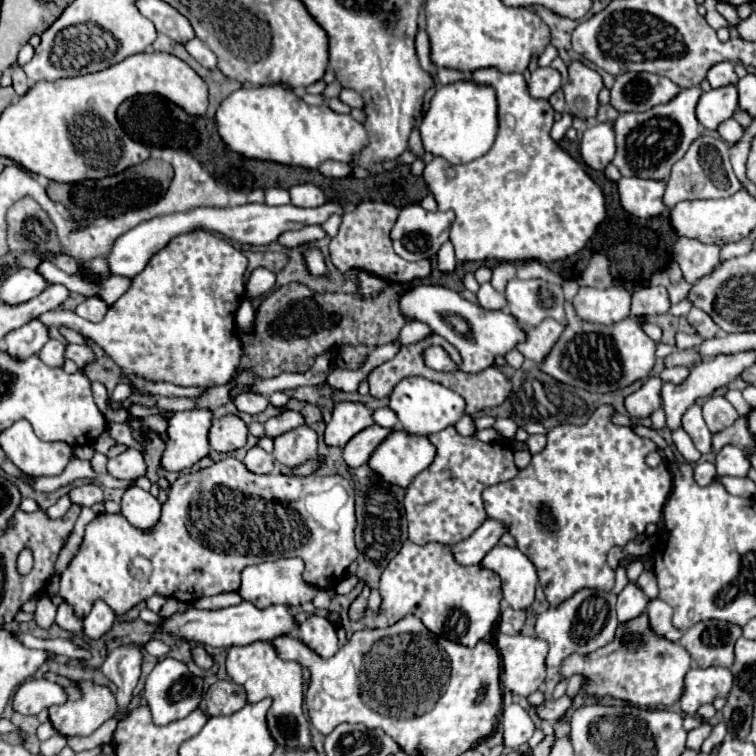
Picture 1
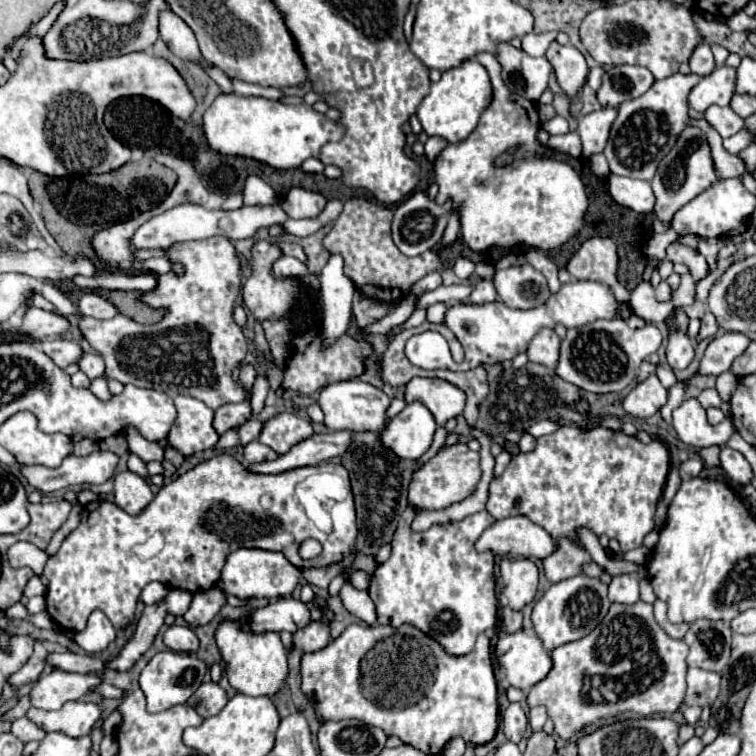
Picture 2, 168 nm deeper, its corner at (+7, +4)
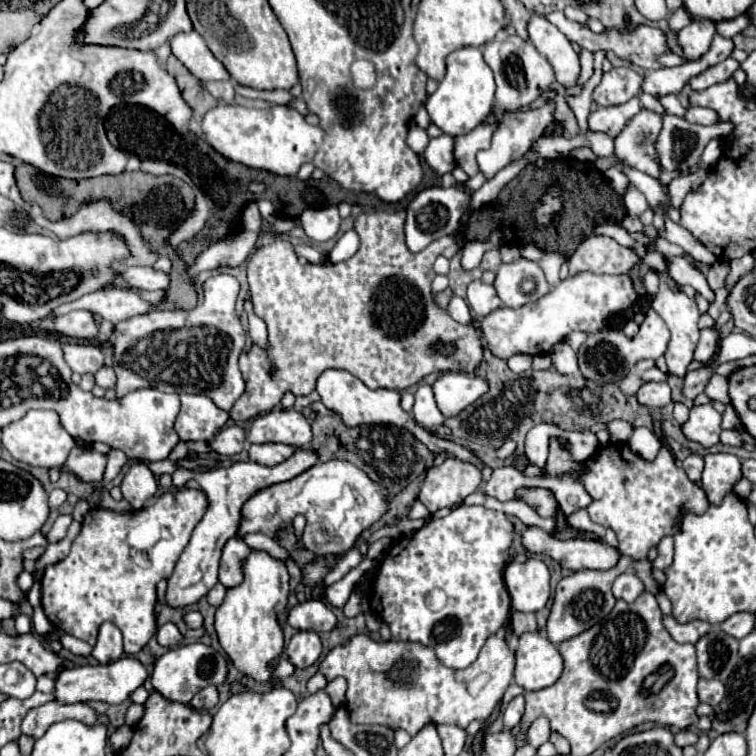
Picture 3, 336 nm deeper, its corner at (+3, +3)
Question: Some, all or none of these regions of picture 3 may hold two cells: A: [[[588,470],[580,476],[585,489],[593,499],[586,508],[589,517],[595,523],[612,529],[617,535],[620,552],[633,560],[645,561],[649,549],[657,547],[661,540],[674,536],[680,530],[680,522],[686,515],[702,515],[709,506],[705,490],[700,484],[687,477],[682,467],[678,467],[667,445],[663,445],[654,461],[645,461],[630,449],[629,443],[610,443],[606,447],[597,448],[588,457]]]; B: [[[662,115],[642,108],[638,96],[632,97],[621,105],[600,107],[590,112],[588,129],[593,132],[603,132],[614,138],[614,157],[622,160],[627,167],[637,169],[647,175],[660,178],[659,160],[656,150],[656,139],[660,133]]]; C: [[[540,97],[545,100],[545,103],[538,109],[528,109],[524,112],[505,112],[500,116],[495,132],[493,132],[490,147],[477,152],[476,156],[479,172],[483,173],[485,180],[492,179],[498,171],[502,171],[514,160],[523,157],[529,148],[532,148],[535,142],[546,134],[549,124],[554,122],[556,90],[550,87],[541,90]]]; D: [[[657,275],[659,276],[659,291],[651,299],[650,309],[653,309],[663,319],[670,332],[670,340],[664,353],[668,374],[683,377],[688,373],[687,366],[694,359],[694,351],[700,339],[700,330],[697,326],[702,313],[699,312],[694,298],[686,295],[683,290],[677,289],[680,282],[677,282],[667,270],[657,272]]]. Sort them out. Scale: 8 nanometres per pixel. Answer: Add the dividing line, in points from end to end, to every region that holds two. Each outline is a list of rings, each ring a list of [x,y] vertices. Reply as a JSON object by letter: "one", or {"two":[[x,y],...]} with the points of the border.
{"A":"one","B":{"two":[[642,108],[625,124],[614,138]]},"C":"one","D":"one"}

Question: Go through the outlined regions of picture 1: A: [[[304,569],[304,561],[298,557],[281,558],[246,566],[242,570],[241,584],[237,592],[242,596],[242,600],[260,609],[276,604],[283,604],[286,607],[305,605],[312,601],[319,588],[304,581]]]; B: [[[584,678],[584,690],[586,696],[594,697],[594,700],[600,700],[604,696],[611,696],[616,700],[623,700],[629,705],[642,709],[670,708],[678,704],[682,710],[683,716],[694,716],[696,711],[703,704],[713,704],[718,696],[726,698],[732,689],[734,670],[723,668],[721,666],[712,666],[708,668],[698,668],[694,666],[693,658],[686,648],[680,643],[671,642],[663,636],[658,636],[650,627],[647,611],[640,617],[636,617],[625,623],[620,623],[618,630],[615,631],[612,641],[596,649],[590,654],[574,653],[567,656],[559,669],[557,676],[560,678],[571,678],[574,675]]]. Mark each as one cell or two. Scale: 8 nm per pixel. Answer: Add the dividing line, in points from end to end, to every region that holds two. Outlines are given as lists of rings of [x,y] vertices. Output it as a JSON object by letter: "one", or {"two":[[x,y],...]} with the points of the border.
{"A":"one","B":{"two":[[693,665],[685,673],[684,690],[678,703]]}}

